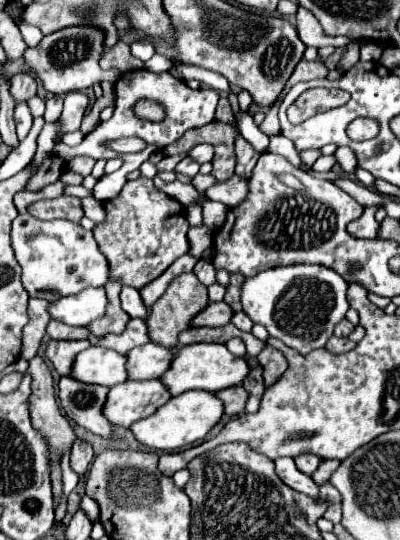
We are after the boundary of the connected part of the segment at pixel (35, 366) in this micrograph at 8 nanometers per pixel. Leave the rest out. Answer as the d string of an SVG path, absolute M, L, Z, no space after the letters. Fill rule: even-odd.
M33 357L29 361L29 373L33 377L33 383L31 383L31 421L35 425L35 429L39 429L47 441L49 441L49 451L51 451L51 457L53 457L53 463L51 463L51 481L53 481L53 497L55 497L55 505L59 503L59 493L61 493L61 467L59 463L55 461L55 453L65 453L67 449L71 449L73 441L75 441L75 433L71 429L71 425L67 423L67 419L61 415L59 407L57 407L57 401L55 401L55 391L53 391L53 377L51 377L51 371L47 367L47 363L41 359L41 357Z

